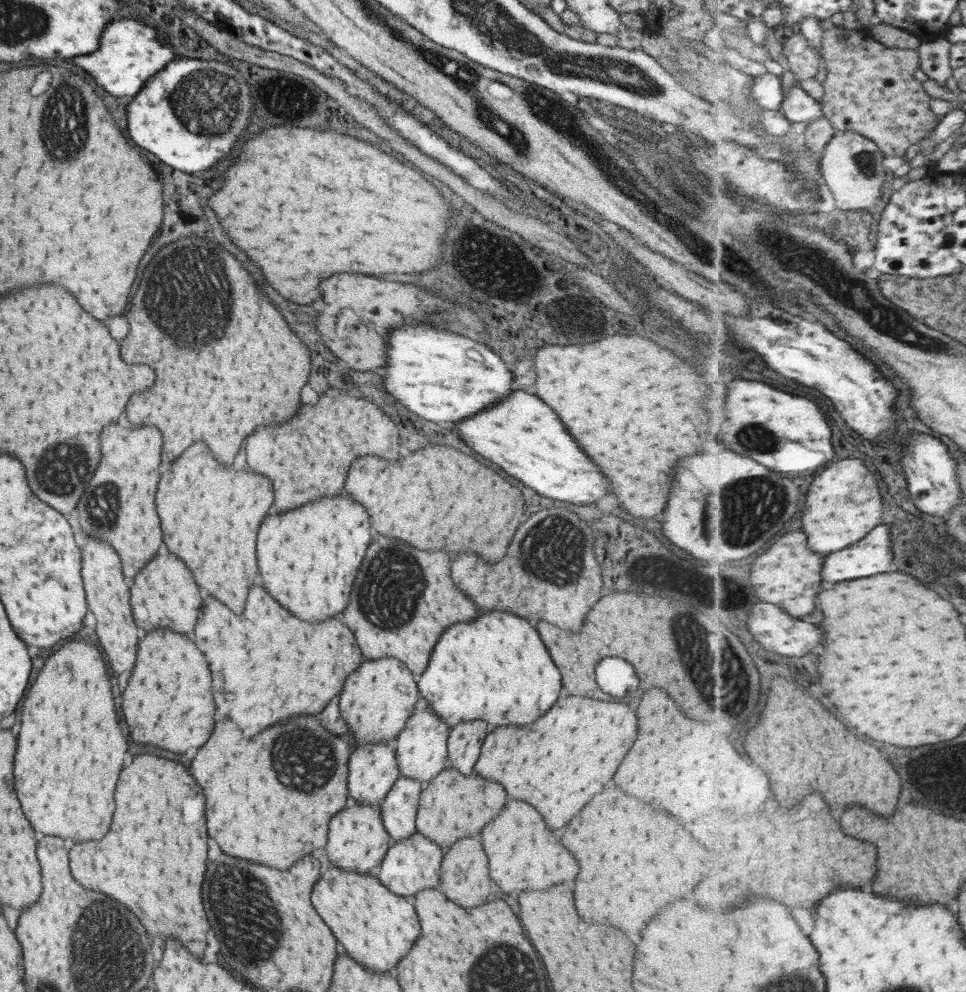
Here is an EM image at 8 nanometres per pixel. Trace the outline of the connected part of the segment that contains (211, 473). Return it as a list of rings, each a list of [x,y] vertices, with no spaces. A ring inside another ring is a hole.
[[[200,442],[192,444],[158,484],[156,510],[168,550],[188,564],[192,576],[196,572],[196,584],[200,588],[210,588],[238,616],[244,612],[248,590],[258,572],[258,528],[272,504],[274,490],[268,478],[252,472],[226,470]]]

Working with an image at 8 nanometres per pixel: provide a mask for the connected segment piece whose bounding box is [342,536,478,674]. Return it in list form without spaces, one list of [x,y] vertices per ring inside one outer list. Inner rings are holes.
[[[374,536],[354,580],[352,598],[344,610],[342,622],[354,632],[366,659],[391,656],[403,662],[414,674],[422,674],[429,665],[432,648],[446,628],[456,622],[472,622],[476,616],[474,602],[458,592],[450,578],[448,554],[420,552],[404,542]],[[390,592],[396,592],[396,596],[404,600],[388,602]]]

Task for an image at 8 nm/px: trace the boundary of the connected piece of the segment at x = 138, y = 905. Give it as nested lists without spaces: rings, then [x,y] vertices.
[[[144,754],[144,756],[138,756],[132,766],[124,768],[120,772],[120,780],[118,780],[118,786],[116,786],[116,814],[114,814],[114,824],[112,824],[112,830],[108,832],[108,836],[104,836],[102,840],[98,842],[82,842],[82,844],[76,844],[72,850],[70,850],[70,868],[72,868],[72,874],[74,874],[74,880],[78,884],[82,884],[84,888],[88,890],[98,890],[98,892],[104,892],[108,894],[110,898],[122,902],[128,910],[134,912],[134,916],[138,916],[138,920],[146,926],[148,934],[150,936],[162,936],[162,940],[166,942],[168,938],[176,938],[184,944],[184,948],[188,948],[194,956],[202,958],[204,956],[204,948],[206,948],[206,934],[210,930],[208,926],[208,918],[206,918],[206,912],[204,912],[204,906],[202,906],[202,882],[204,882],[204,872],[206,872],[206,850],[208,850],[208,836],[206,836],[206,816],[204,816],[204,794],[202,794],[202,788],[198,786],[198,782],[188,774],[188,770],[178,764],[178,762],[172,762],[172,760],[164,760],[164,758],[158,758],[158,756],[150,756],[150,754]]]

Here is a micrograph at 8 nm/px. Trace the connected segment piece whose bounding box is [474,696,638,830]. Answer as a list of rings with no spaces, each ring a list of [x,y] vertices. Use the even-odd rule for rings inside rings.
[[[580,696],[558,698],[558,706],[548,710],[548,714],[538,722],[524,728],[496,728],[492,734],[488,734],[474,772],[482,778],[500,782],[512,800],[532,804],[542,814],[550,830],[560,830],[612,780],[614,772],[636,740],[636,722],[636,712],[626,704],[610,704]]]

